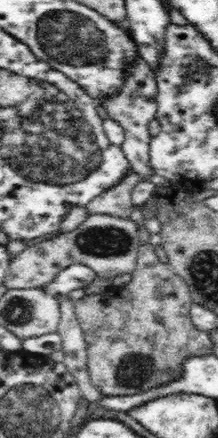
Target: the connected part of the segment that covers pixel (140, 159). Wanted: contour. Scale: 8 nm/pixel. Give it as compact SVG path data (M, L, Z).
M136 54L132 58L132 62L128 62L128 66L124 66L124 72L124 82L121 84L120 90L110 97L101 98L98 104L106 109L108 117L112 121L116 121L121 129L124 129L125 142L121 145L121 150L130 163L130 170L142 177L148 177L153 175L151 166L149 166L149 145L152 137L148 133L148 124L155 119L157 114L156 74L140 54Z

